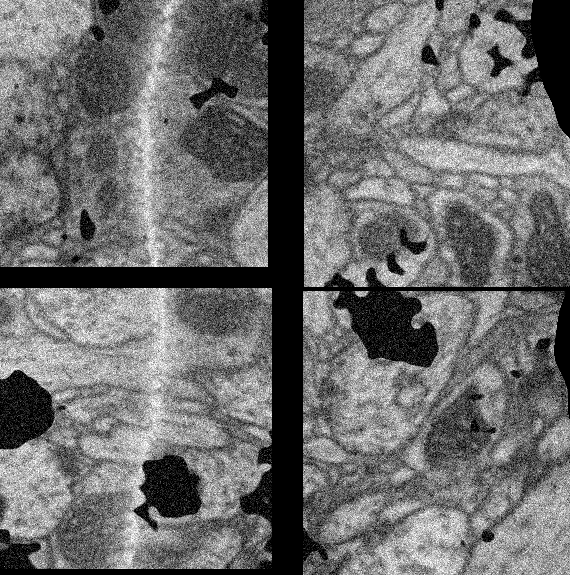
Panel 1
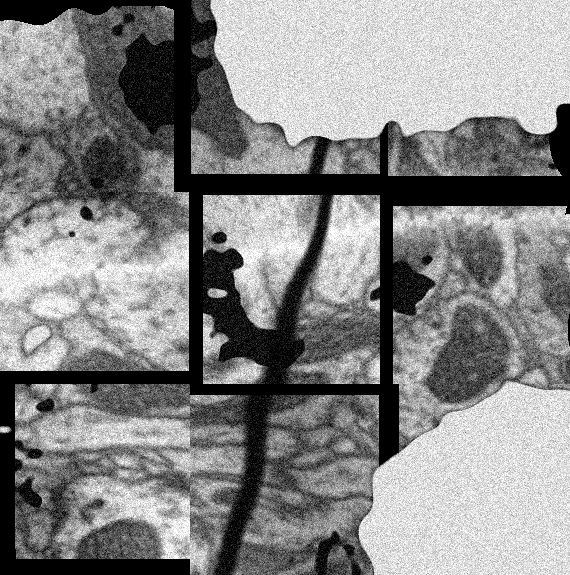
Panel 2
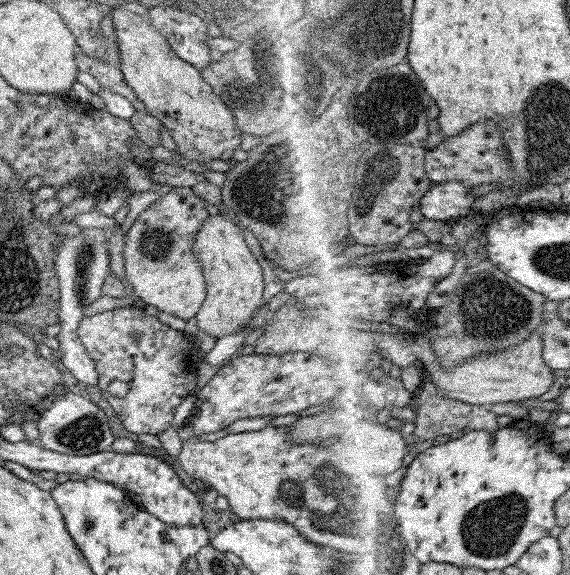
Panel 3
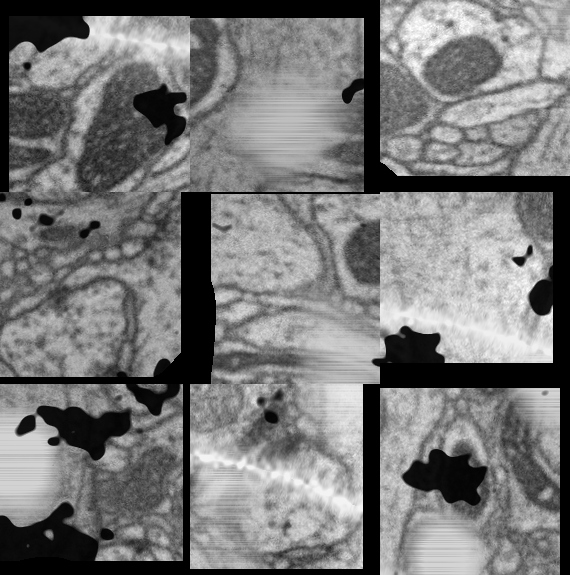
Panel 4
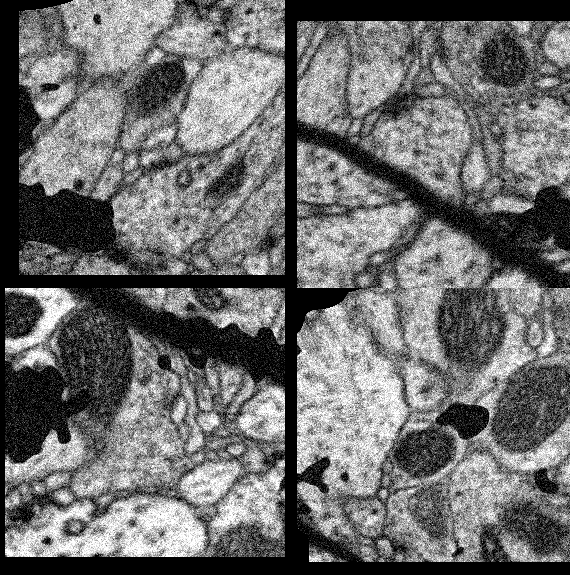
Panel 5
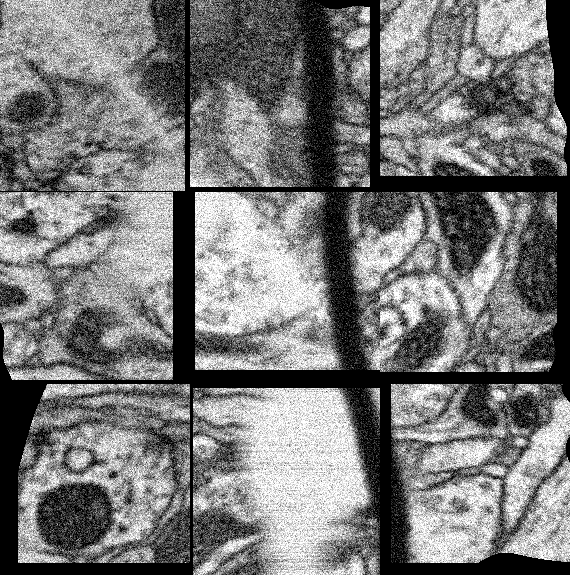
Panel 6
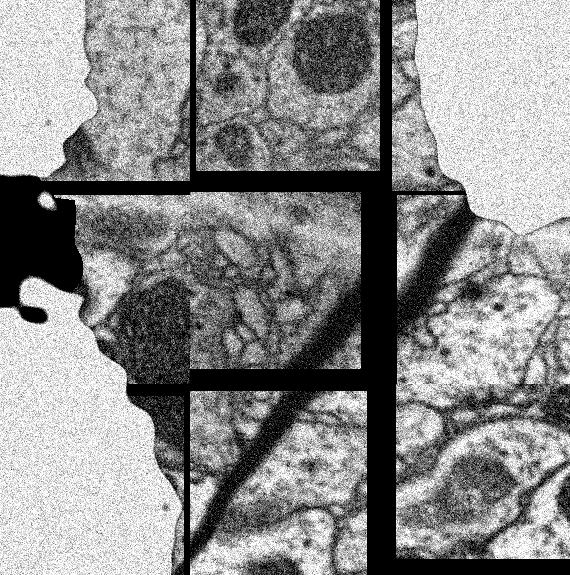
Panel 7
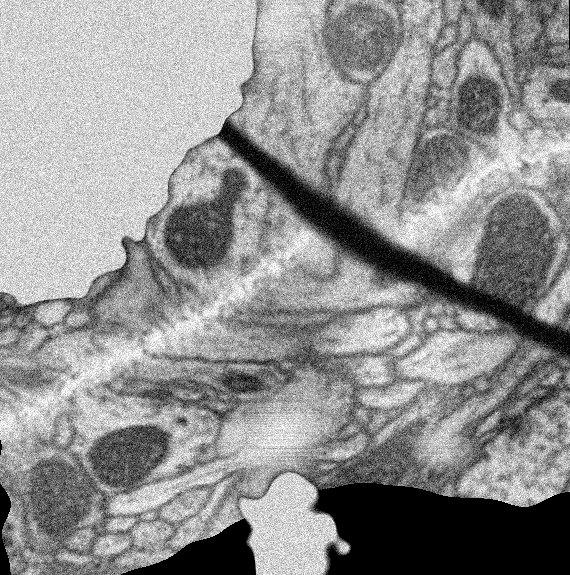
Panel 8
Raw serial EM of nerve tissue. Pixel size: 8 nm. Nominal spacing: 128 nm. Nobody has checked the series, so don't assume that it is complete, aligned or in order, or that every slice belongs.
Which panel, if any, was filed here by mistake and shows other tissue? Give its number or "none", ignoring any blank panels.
none

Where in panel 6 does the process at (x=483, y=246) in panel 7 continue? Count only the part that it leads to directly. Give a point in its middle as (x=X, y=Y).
(x=386, y=216)

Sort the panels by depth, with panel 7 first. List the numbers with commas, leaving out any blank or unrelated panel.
7, 5, 3, 1, 6, 2, 8, 4

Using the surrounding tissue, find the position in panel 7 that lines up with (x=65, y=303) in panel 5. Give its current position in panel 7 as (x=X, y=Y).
(x=129, y=284)

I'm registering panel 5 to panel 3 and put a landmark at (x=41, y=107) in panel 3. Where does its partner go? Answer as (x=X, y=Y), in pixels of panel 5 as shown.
(x=211, y=154)

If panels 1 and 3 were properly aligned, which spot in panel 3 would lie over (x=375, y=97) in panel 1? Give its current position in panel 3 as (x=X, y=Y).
(x=172, y=95)

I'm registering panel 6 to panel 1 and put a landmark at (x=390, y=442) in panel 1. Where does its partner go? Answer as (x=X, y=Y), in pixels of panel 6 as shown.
(x=415, y=417)

